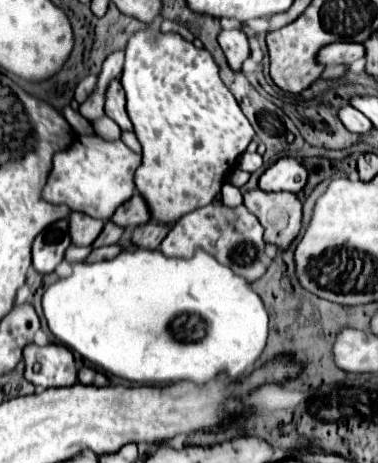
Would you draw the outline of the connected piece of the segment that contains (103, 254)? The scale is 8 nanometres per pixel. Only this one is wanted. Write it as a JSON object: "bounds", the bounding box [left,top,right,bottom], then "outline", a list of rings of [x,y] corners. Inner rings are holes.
{"bounds":[85,245,121,263],"outline":[[[109,245],[109,247],[99,247],[93,249],[91,255],[85,259],[85,263],[97,263],[97,261],[109,261],[111,257],[117,257],[117,253],[121,251],[119,245]]]}

